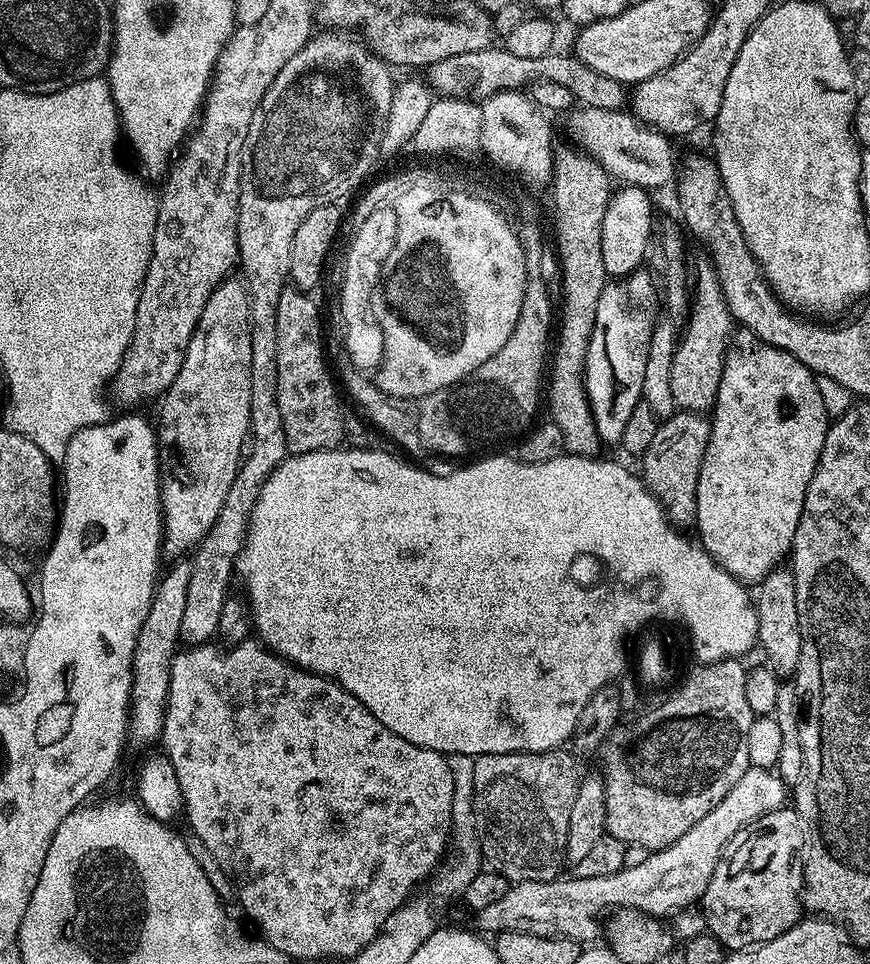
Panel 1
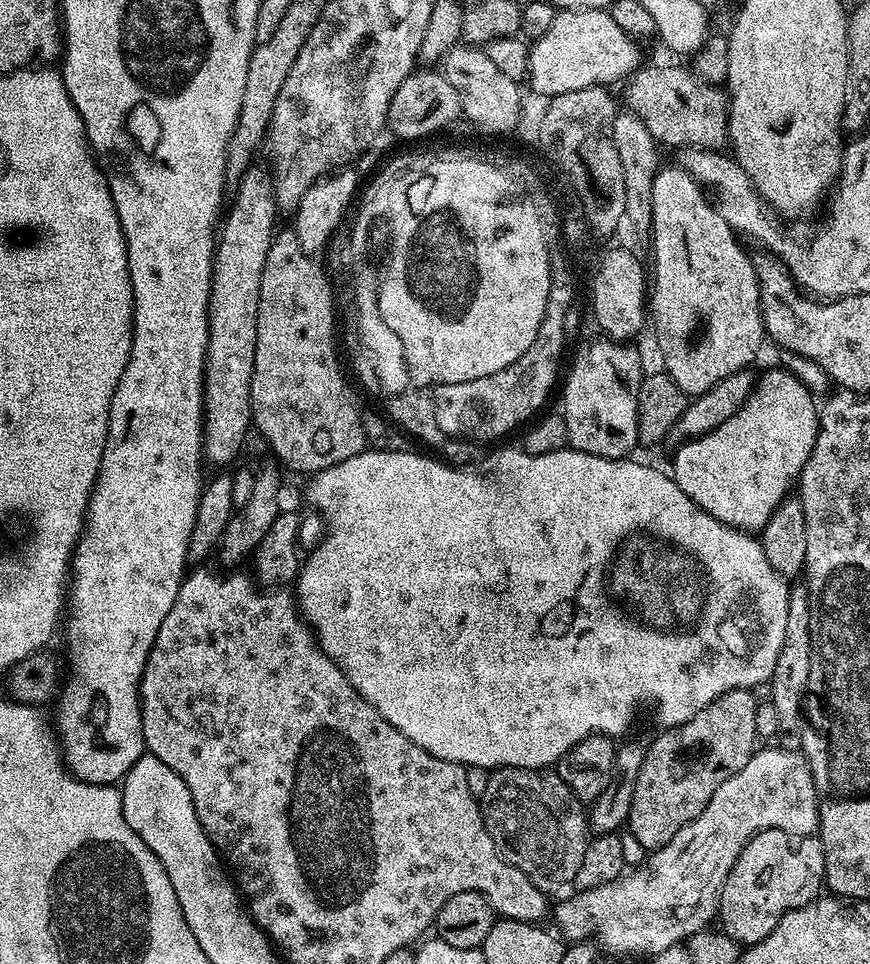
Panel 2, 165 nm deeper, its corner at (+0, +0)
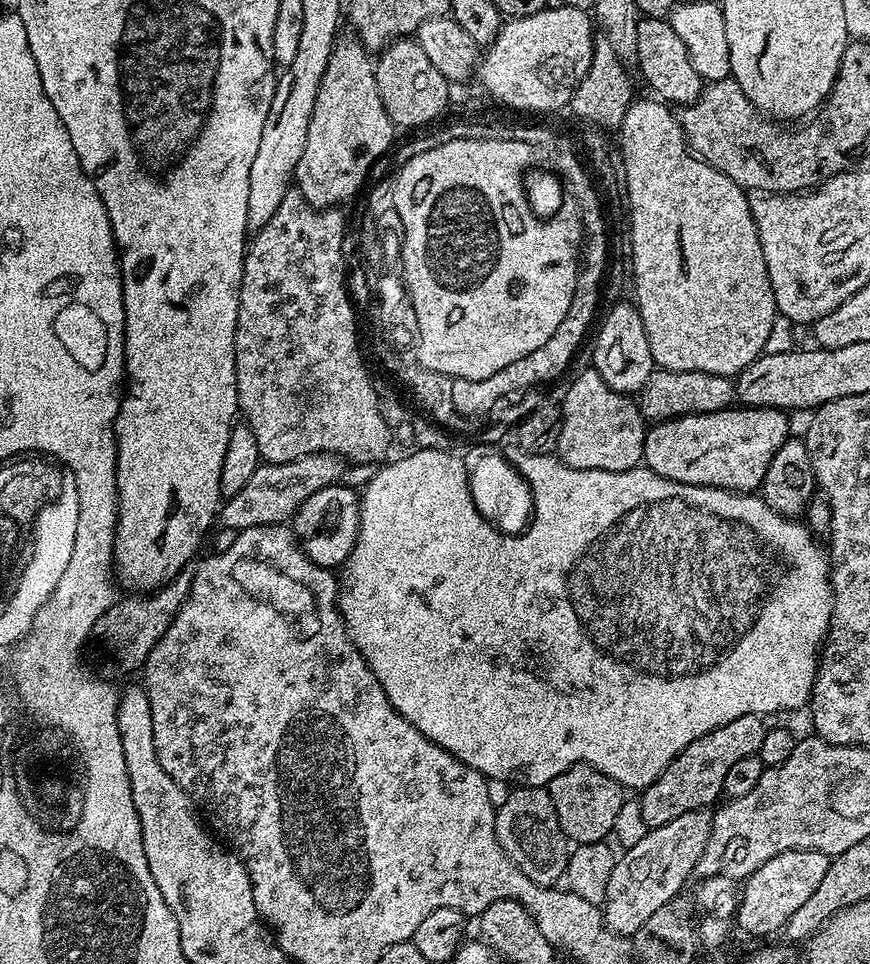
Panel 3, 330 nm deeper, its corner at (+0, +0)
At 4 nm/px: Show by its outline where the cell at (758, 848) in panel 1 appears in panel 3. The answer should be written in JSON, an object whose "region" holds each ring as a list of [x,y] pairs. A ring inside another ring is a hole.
{"region":[[[807,848],[806,850],[790,850],[782,854],[774,854],[774,858],[770,858],[770,862],[766,862],[762,866],[758,866],[758,870],[754,870],[754,874],[743,881],[745,886],[745,894],[742,896],[742,902],[737,908],[735,923],[744,932],[749,932],[752,936],[764,936],[760,938],[768,938],[771,932],[779,933],[783,929],[784,924],[790,918],[790,914],[794,914],[794,910],[798,910],[805,904],[806,898],[810,898],[810,894],[814,894],[814,890],[818,890],[818,886],[822,882],[828,869],[828,861],[830,857],[825,852],[815,852]]]}

